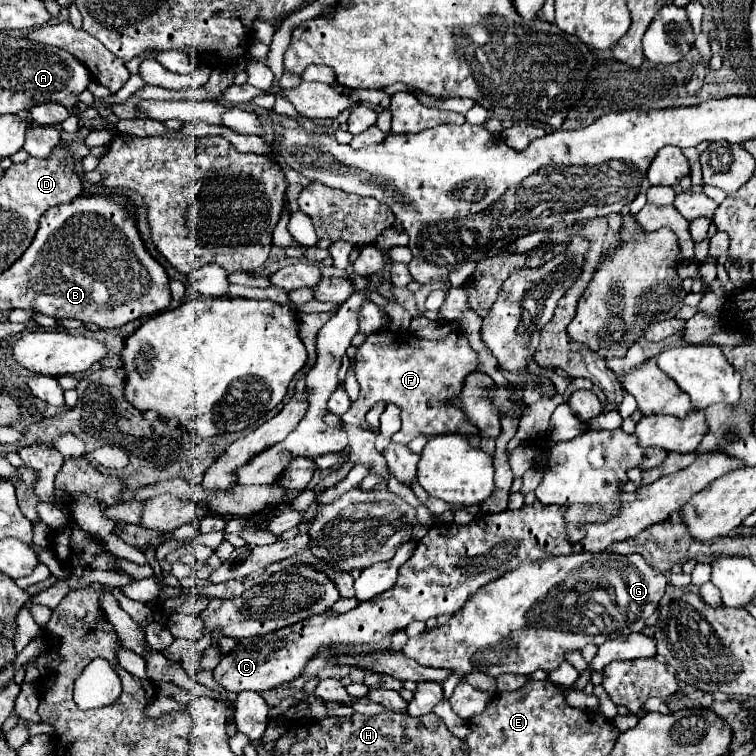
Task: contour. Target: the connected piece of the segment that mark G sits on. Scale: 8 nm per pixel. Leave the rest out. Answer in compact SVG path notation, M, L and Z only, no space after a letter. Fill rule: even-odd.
M597 551L597 553L571 553L571 555L559 555L559 557L553 557L553 559L539 559L539 561L531 561L531 563L521 563L515 571L511 571L511 575L503 575L503 579L495 579L487 583L487 587L481 587L475 595L471 595L471 599L467 599L467 603L457 611L457 615L453 615L447 623L443 625L437 625L435 629L431 631L423 631L417 639L411 637L403 647L401 647L401 653L405 653L407 657L415 659L419 665L425 665L425 667L445 667L445 669L451 669L458 674L465 673L487 673L487 675L501 675L501 673L519 673L519 675L531 675L533 671L537 669L543 669L543 671L553 671L557 669L563 661L565 661L565 653L567 651L575 651L575 649L583 649L585 645L589 643L595 643L595 645L601 645L609 639L617 639L617 637L627 637L629 633L641 633L645 627L647 627L647 619L657 611L657 605L659 605L659 599L663 597L665 593L665 585L667 585L667 579L661 571L655 571L651 565L647 565L647 561L639 555L639 553L633 553L633 555L619 555L619 553L613 553L613 551Z

